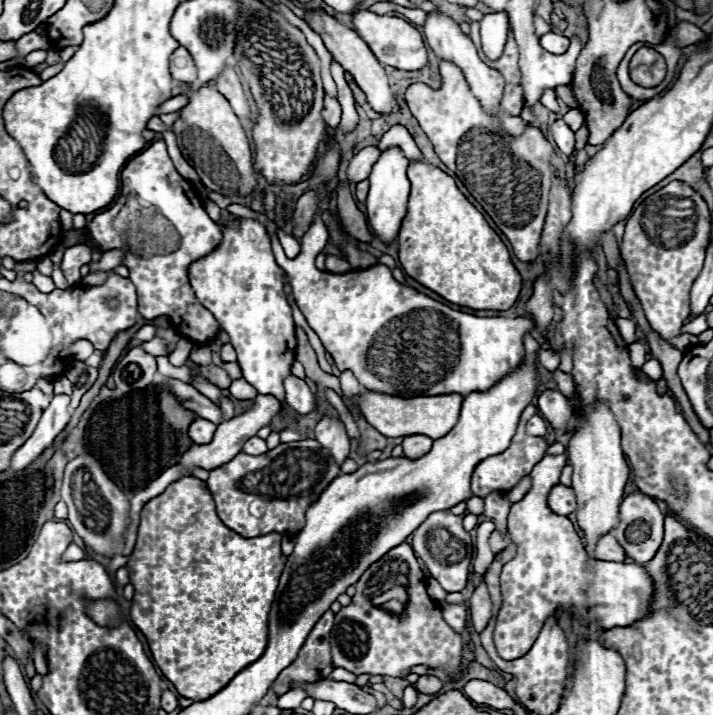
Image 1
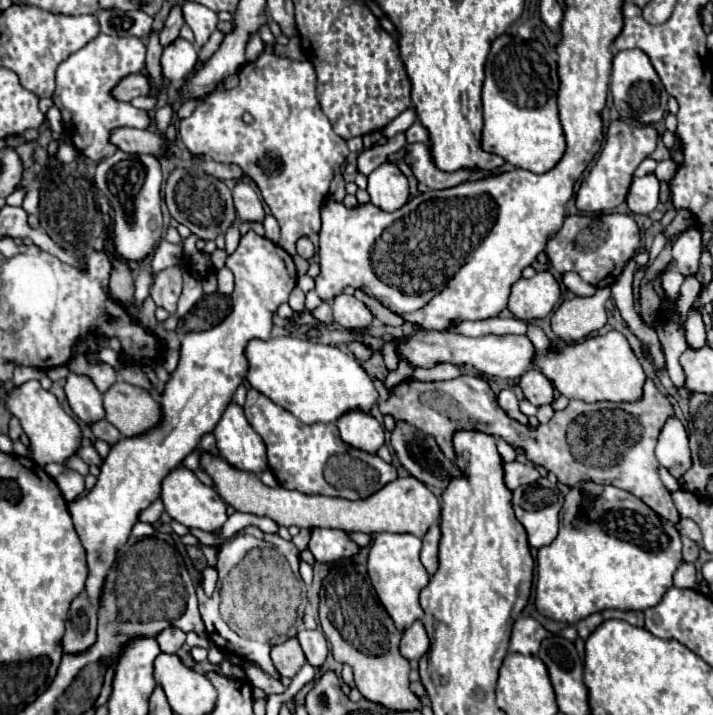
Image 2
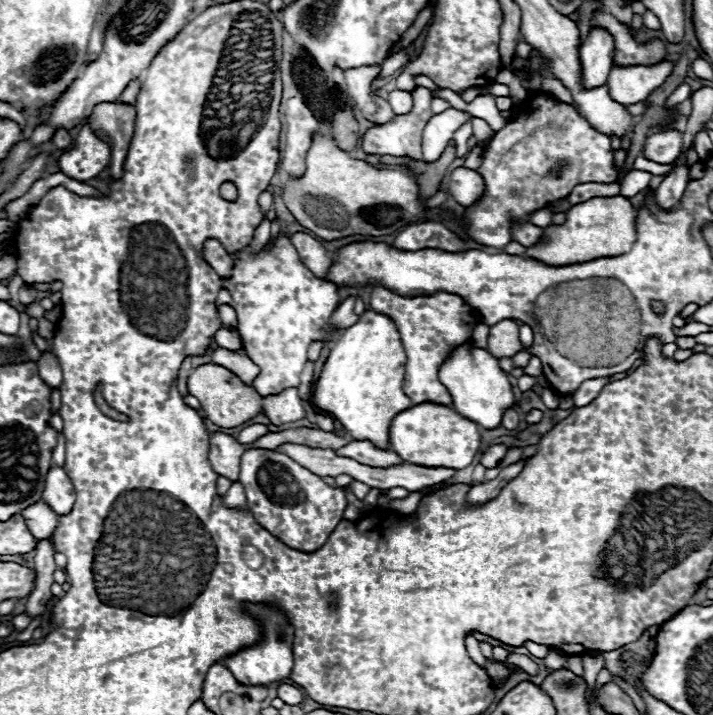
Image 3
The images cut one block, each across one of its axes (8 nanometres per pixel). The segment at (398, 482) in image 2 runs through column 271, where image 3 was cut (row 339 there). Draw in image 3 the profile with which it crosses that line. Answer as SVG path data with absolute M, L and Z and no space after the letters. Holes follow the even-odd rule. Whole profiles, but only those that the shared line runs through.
M500 320L490 326L488 332L488 352L494 358L514 356L518 350L524 350L518 340L518 324L516 320Z

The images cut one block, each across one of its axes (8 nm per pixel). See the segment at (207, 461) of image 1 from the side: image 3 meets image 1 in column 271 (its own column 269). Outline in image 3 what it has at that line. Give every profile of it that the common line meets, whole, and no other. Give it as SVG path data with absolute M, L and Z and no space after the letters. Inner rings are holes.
M286 388L284 392L280 392L276 396L264 396L262 400L264 400L262 410L274 426L296 422L306 416L296 388Z

